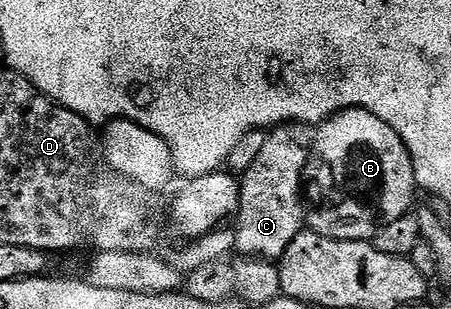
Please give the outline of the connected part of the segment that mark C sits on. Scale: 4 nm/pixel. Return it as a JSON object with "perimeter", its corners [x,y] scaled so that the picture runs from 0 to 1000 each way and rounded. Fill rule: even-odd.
{"perimeter":[[[627,401],[610,408],[596,424],[585,453],[585,479],[576,492],[576,505],[568,505],[568,521],[559,531],[559,544],[550,544],[545,563],[534,566],[532,612],[528,631],[532,634],[532,673],[528,676],[528,702],[523,709],[523,741],[519,748],[519,790],[530,825],[550,835],[585,835],[592,841],[623,838],[625,819],[639,803],[639,790],[647,790],[647,777],[656,777],[656,764],[670,754],[674,741],[674,663],[670,667],[670,563],[674,576],[674,553],[683,537],[683,476],[690,469],[692,447],[683,430],[678,437],[681,411],[670,401]]]}

